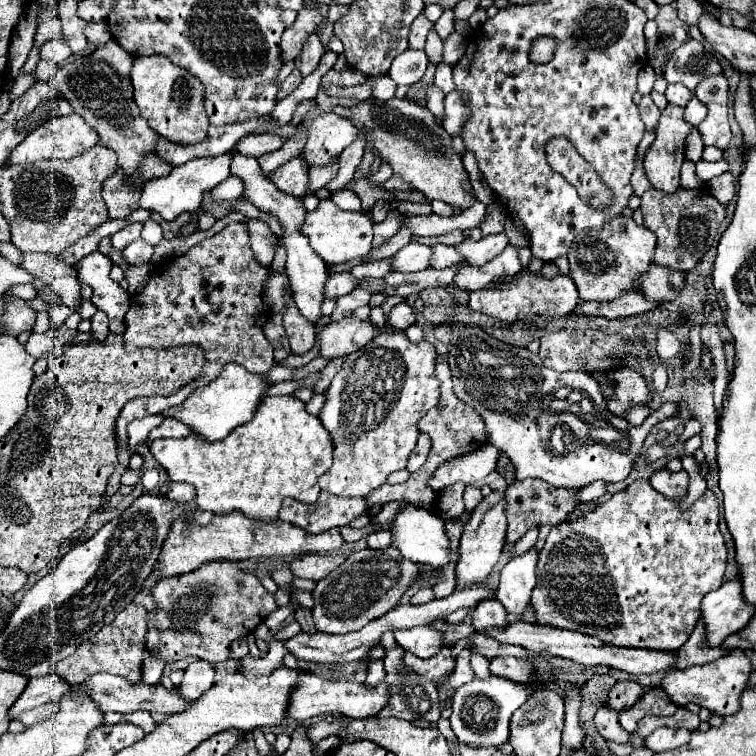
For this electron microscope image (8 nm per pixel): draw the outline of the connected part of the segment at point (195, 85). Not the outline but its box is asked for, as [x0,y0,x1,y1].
[131,55,209,145]

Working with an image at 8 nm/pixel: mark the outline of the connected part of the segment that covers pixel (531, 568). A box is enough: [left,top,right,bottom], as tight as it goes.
[497,547,539,615]

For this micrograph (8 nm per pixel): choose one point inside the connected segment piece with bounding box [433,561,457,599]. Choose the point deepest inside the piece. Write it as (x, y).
(447, 585)

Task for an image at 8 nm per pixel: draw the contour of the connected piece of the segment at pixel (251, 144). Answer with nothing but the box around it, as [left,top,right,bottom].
[237,135,283,157]

